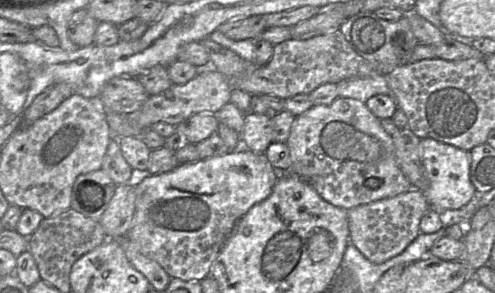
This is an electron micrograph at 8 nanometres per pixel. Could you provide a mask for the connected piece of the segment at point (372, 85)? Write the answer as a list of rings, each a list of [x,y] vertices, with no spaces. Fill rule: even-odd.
[[[375,75],[365,78],[348,78],[337,83],[338,98],[352,98],[367,103],[378,94],[392,96],[386,76]]]

